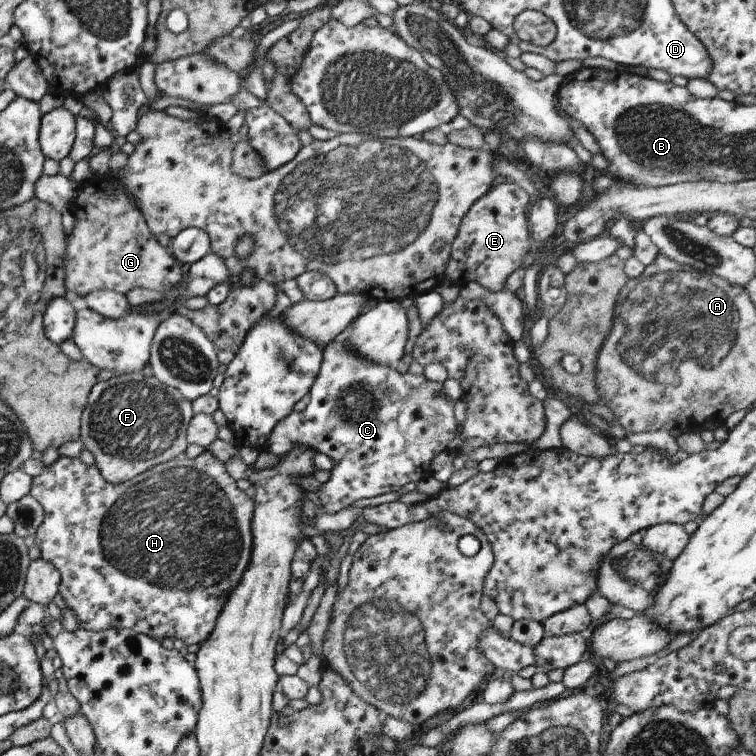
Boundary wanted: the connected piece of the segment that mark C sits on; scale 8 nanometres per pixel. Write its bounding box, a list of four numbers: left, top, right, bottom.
[264,341,459,514]

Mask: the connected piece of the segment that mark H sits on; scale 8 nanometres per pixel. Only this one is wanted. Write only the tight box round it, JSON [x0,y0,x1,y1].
[28,450,252,645]

